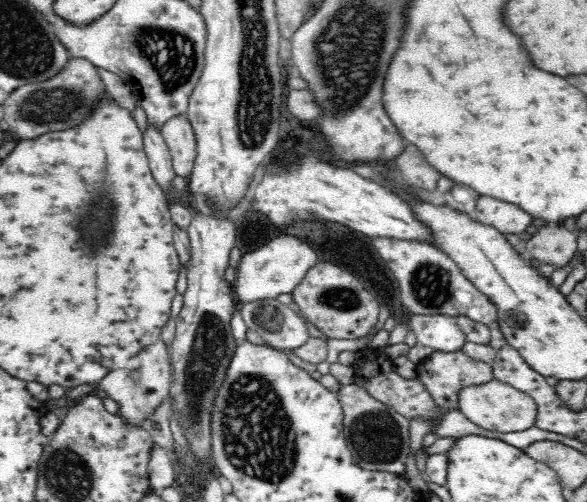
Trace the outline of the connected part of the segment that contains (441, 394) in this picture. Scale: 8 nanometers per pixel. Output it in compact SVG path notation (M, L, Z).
M462 349L456 352L443 353L434 351L427 359L416 364L417 377L433 400L442 408L441 414L445 414L449 408L458 408L458 391L467 386L481 385L494 379L493 368L490 364L469 357Z

